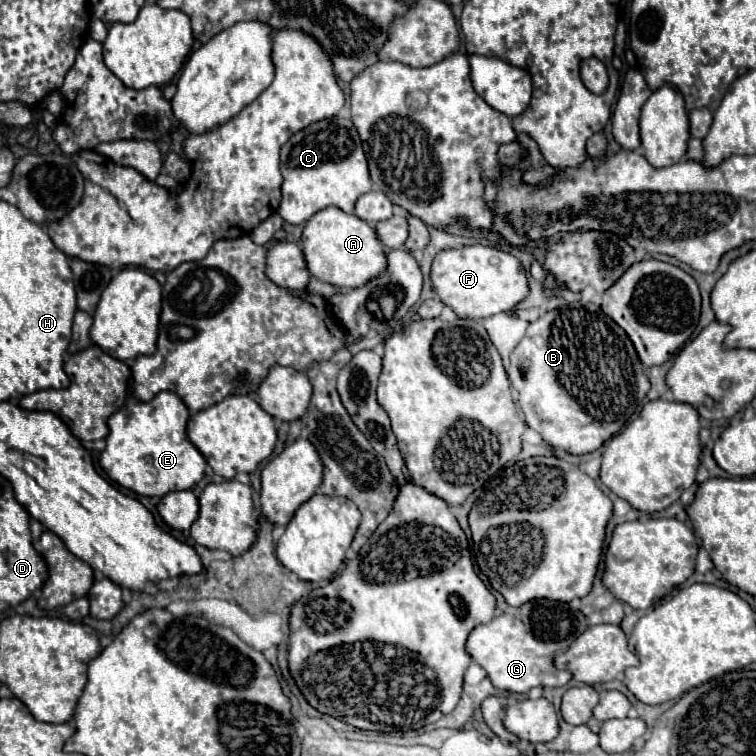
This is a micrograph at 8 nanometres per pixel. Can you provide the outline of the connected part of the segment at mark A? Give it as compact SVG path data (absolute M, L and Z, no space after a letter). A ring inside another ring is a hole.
M324 208L316 212L304 226L302 240L308 270L314 278L334 284L338 288L360 288L372 278L386 272L386 250L376 236L372 224L354 214L346 214L340 208Z

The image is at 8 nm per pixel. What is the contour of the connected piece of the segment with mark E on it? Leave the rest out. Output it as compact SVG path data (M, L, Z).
M160 392L150 402L120 408L110 416L106 448L100 466L122 488L142 496L166 496L174 490L190 490L204 478L206 460L186 436L188 406L174 392Z

